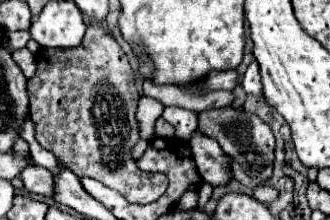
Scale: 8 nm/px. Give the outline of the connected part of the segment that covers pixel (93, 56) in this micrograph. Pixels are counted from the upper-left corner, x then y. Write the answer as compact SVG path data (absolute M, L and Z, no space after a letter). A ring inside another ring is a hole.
M89 24L83 42L77 48L55 48L37 54L37 72L27 82L29 92L29 112L35 122L37 142L55 154L55 158L75 172L75 176L93 178L101 184L117 190L129 202L149 204L161 198L167 190L167 176L149 174L137 168L137 162L131 158L131 148L139 140L139 128L135 120L139 90L135 84L135 72L129 64L127 54L121 50L117 40L99 24Z

